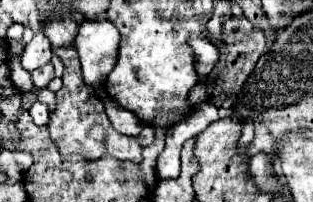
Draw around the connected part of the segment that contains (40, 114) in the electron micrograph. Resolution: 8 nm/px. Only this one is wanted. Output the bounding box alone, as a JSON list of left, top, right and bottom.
[29,102,49,126]

